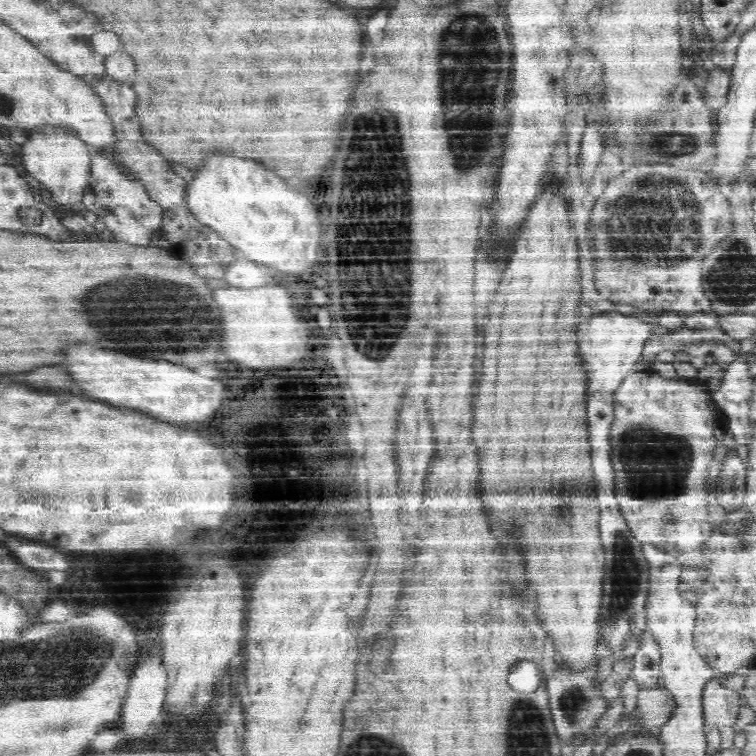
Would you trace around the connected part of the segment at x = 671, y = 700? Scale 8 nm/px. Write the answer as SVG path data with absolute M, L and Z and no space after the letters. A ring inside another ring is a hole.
M664 686L639 689L637 692L637 708L641 713L644 731L650 728L661 728L677 711L678 699Z

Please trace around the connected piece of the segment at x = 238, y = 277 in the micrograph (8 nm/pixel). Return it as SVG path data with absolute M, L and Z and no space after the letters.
M252 260L232 262L226 270L226 280L232 286L240 286L240 288L252 288L252 286L260 286L260 284L276 284L272 270L264 264L252 262Z

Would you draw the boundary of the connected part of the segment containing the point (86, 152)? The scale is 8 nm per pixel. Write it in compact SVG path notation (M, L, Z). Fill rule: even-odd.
M38 128L28 134L28 141L22 145L21 150L25 170L50 190L54 201L67 207L83 202L89 190L93 166L91 155L93 149L83 140L62 130Z

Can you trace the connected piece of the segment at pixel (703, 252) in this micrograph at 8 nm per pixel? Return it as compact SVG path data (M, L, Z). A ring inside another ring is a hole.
M711 163L700 167L688 166L686 168L676 168L670 164L638 164L632 166L630 170L626 170L621 175L618 175L614 180L610 180L608 188L604 190L604 194L596 200L594 204L594 212L592 212L592 220L590 226L594 228L594 240L598 246L598 254L596 254L596 288L601 296L618 302L618 304L626 304L632 308L642 308L642 310L676 310L676 312L686 312L686 314L694 314L694 312L710 312L712 304L710 298L704 294L705 288L702 282L701 264L705 256L710 256L711 252L723 240L734 235L737 228L736 208L733 208L733 201L727 195L726 186L721 185L721 176L713 171Z

